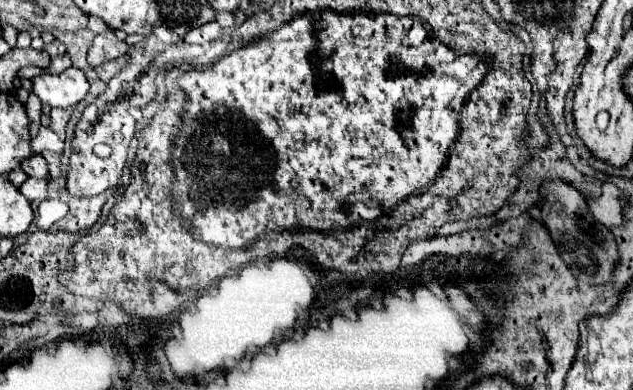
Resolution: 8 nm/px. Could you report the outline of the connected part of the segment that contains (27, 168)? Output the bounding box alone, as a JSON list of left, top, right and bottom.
[22,155,48,179]

